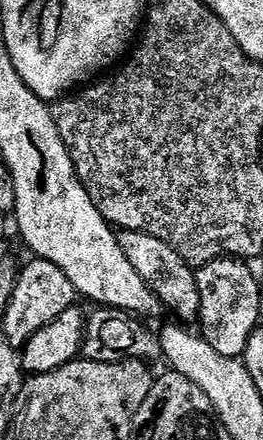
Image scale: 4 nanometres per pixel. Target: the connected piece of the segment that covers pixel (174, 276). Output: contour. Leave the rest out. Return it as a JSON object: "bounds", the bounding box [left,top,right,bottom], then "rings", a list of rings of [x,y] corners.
{"bounds":[119,230,200,323],"rings":[[[119,230],[122,255],[130,259],[130,264],[138,275],[148,284],[148,289],[159,299],[165,310],[173,313],[175,320],[180,323],[195,322],[200,315],[200,296],[198,295],[198,283],[196,282],[196,269],[189,265],[170,243],[162,239],[154,239],[154,235],[146,235],[142,231]]]}

